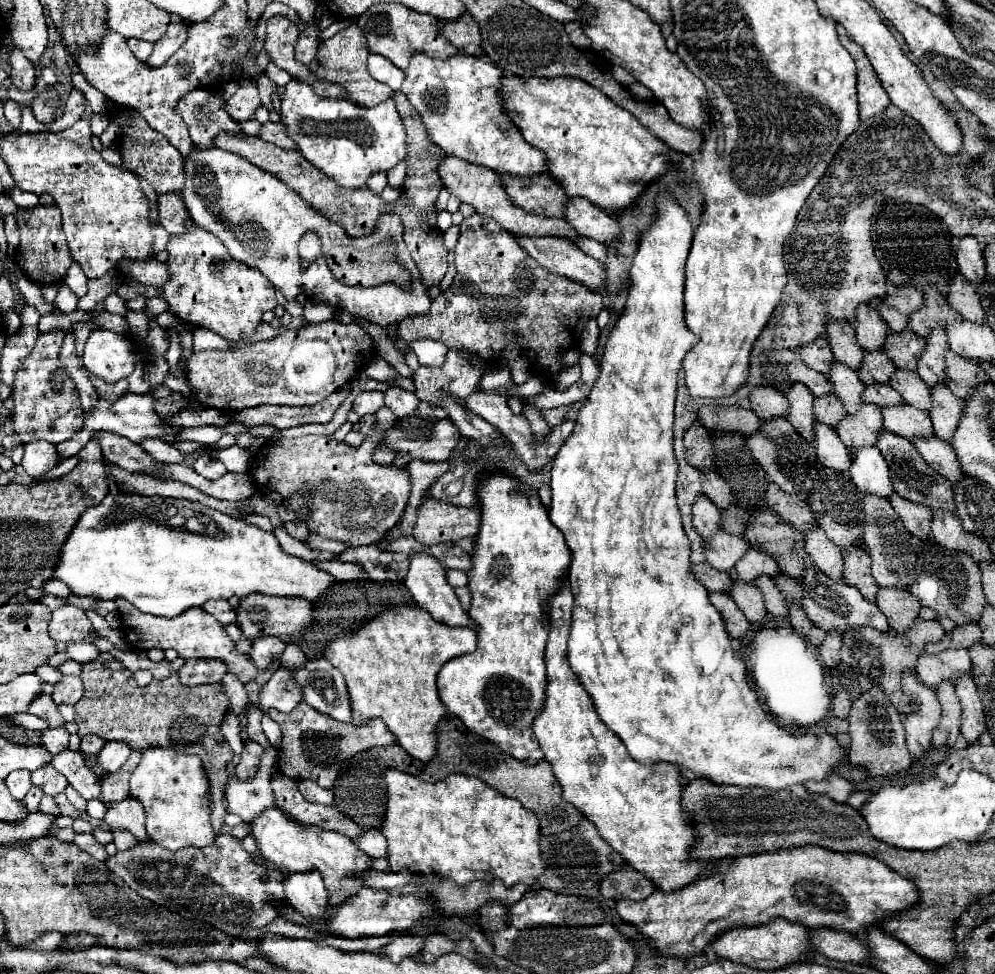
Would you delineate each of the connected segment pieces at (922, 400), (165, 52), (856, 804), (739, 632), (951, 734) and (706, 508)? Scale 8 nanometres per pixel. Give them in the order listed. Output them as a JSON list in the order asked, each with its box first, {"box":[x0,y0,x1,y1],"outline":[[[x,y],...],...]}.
[{"box":[889,368,931,410],"outline":[[[897,368],[889,380],[891,388],[895,388],[905,402],[915,404],[921,410],[931,408],[931,398],[929,398],[929,386],[911,370],[901,370]]]},{"box":[145,22,187,68],"outline":[[[179,22],[179,24],[169,24],[165,36],[155,42],[153,54],[149,56],[149,60],[147,60],[145,64],[149,64],[149,68],[155,68],[155,66],[159,68],[159,66],[163,66],[163,64],[167,62],[167,58],[173,56],[173,54],[181,48],[181,44],[185,42],[185,38],[187,38],[187,36],[185,36],[185,30],[187,30],[187,26],[185,26],[183,22]]]},{"box":[847,790,873,810],"outline":[[[865,790],[865,792],[855,792],[855,794],[851,796],[851,800],[847,800],[847,804],[853,806],[855,810],[861,810],[861,808],[871,800],[871,796],[873,796],[873,792],[869,792],[869,790]]]},{"box":[709,594,749,638],"outline":[[[709,594],[709,602],[721,612],[727,634],[731,638],[743,638],[749,630],[749,620],[743,616],[743,612],[737,608],[735,600],[729,594]]]},{"box":[933,680,961,746],"outline":[[[943,680],[939,684],[939,690],[937,692],[937,698],[939,698],[939,704],[941,704],[941,720],[933,732],[933,744],[935,746],[953,746],[957,736],[959,736],[959,720],[961,720],[961,704],[955,696],[955,690],[953,690],[953,684],[951,680]]]},{"box":[693,496,719,538],"outline":[[[699,496],[693,506],[693,526],[695,530],[701,534],[701,538],[709,538],[711,534],[715,534],[715,530],[719,530],[719,508],[707,498],[707,496]]]}]

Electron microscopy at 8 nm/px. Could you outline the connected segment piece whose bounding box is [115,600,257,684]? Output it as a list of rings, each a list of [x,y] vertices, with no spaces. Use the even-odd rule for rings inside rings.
[[[115,600],[119,616],[123,620],[123,634],[125,640],[131,644],[135,650],[149,650],[149,648],[175,648],[179,656],[183,658],[221,658],[229,672],[237,674],[239,680],[245,684],[255,678],[257,668],[249,660],[247,654],[239,654],[235,650],[235,642],[225,634],[223,626],[207,612],[201,608],[189,608],[187,612],[167,620],[161,616],[147,616],[145,612],[139,612],[133,604],[127,604],[127,600]]]

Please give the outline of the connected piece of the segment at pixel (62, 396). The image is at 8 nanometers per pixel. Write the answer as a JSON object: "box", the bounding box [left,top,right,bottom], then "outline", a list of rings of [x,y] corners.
{"box":[13,330,83,444],"outline":[[[51,330],[39,336],[33,352],[15,376],[13,430],[17,434],[29,434],[29,440],[47,440],[59,444],[69,440],[79,428],[83,428],[83,408],[79,404],[79,392],[57,362],[63,338],[63,330]]]}

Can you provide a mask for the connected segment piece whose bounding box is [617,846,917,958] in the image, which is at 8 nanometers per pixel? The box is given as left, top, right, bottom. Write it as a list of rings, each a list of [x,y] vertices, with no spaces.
[[[795,846],[795,848],[789,848],[789,850],[777,850],[777,852],[765,852],[765,854],[759,854],[759,856],[739,856],[739,858],[721,858],[717,860],[717,866],[715,866],[715,872],[709,872],[709,874],[703,874],[699,876],[697,880],[693,880],[691,884],[675,890],[675,892],[661,892],[661,890],[655,890],[649,898],[641,900],[641,902],[635,902],[635,900],[619,900],[617,902],[617,912],[619,916],[625,920],[625,922],[631,922],[639,928],[641,934],[645,934],[653,946],[665,954],[665,956],[693,956],[693,954],[701,954],[703,950],[707,950],[707,946],[711,944],[711,940],[727,930],[727,928],[733,928],[733,926],[757,926],[757,924],[767,924],[769,920],[773,918],[785,918],[789,922],[799,922],[807,928],[837,928],[837,930],[847,930],[847,932],[853,932],[853,934],[859,934],[863,932],[865,928],[873,926],[871,922],[875,922],[875,918],[883,916],[885,914],[895,914],[895,912],[901,912],[905,908],[911,908],[913,904],[917,902],[917,888],[911,880],[907,880],[905,876],[893,872],[891,868],[887,868],[881,860],[873,858],[873,856],[863,856],[859,852],[831,852],[827,848],[821,848],[821,846]]]

